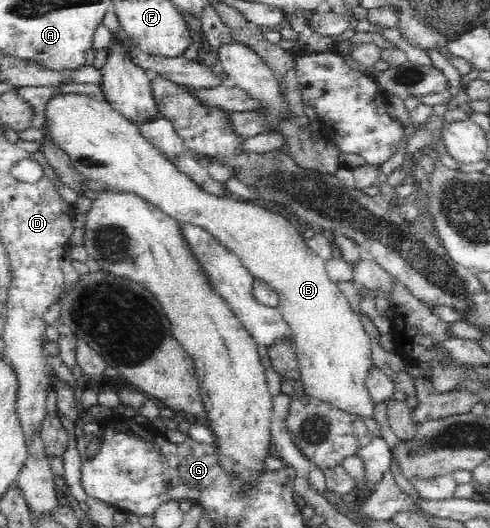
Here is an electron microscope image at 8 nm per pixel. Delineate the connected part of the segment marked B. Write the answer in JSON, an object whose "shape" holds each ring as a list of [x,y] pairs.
{"shape":[[[59,93],[45,105],[50,137],[61,144],[72,159],[74,168],[86,179],[95,180],[109,188],[137,193],[141,198],[157,206],[163,213],[180,223],[190,223],[205,228],[221,245],[229,248],[241,260],[241,264],[254,279],[268,283],[278,295],[277,311],[292,333],[300,379],[307,394],[331,402],[348,412],[357,412],[363,419],[374,415],[374,404],[370,402],[365,378],[372,362],[370,337],[353,312],[345,294],[329,278],[326,260],[309,248],[303,238],[285,216],[257,205],[255,201],[238,199],[231,194],[211,194],[197,185],[188,175],[179,171],[151,142],[141,136],[135,123],[115,111],[104,98],[85,97]]]}

